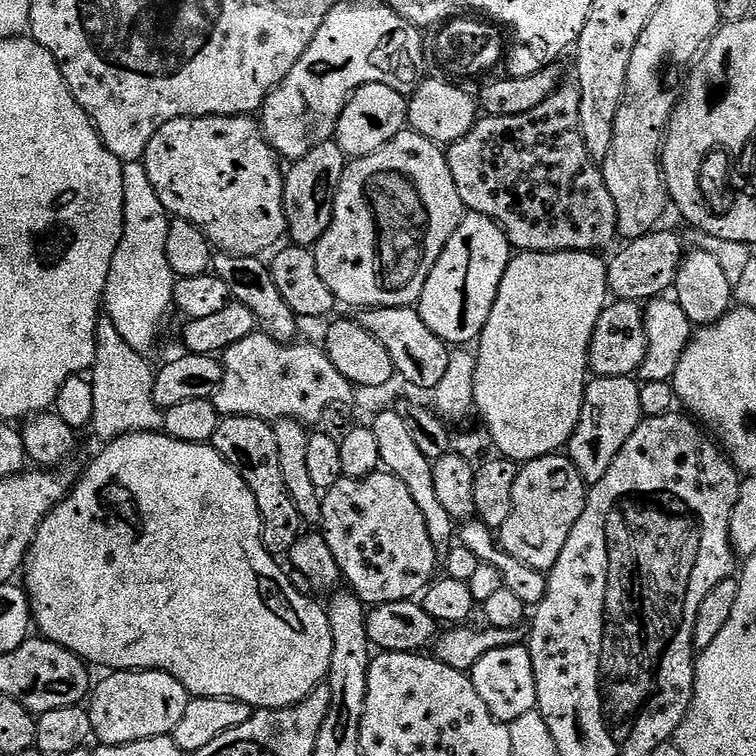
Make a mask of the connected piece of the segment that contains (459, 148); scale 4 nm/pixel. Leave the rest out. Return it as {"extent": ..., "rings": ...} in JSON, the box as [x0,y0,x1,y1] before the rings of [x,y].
{"extent":[446,83,617,252],"rings":[[[561,83],[556,91],[551,92],[541,104],[534,106],[528,112],[513,116],[485,115],[483,118],[477,119],[470,134],[447,145],[446,155],[450,170],[454,174],[454,184],[458,186],[458,194],[462,198],[465,209],[468,212],[482,214],[494,221],[495,224],[499,224],[500,229],[508,235],[513,249],[520,252],[596,252],[604,250],[600,248],[606,247],[612,239],[617,239],[616,203],[604,181],[601,165],[593,160],[592,155],[586,150],[586,142],[580,133],[580,90],[575,83]]]}

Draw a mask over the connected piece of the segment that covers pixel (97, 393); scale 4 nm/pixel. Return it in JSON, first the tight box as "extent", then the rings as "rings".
{"extent":[90,318,165,441],"rings":[[[104,318],[96,325],[96,358],[90,369],[95,410],[90,426],[101,441],[114,440],[132,432],[163,431],[165,411],[153,398],[156,372],[149,363],[147,357],[138,354],[138,350],[118,334],[111,320]]]}

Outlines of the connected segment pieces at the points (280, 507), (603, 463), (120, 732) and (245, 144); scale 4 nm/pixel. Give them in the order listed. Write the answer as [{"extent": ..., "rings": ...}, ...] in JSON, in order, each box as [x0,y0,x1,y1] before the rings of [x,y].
[{"extent":[210,416,302,558],"rings":[[[225,416],[218,430],[214,430],[210,443],[234,470],[238,470],[257,499],[265,547],[277,558],[287,557],[296,539],[302,535],[302,521],[298,506],[282,478],[282,466],[278,466],[278,438],[274,438],[272,424],[253,416]]]},{"extent":[566,376,642,485],"rings":[[[596,376],[584,391],[584,405],[578,426],[566,445],[566,455],[589,485],[597,484],[618,458],[622,446],[634,434],[642,419],[640,384],[631,376]]]},{"extent":[87,671,190,745],"rings":[[[113,671],[95,685],[87,705],[92,734],[101,745],[133,744],[159,736],[171,736],[186,710],[190,695],[167,672]]]},{"extent":[142,115,288,256],"rings":[[[251,115],[183,116],[180,120],[166,122],[166,126],[162,126],[158,130],[158,134],[154,134],[154,138],[150,138],[150,146],[146,146],[142,162],[146,166],[146,174],[150,174],[150,182],[154,182],[154,190],[158,190],[158,198],[162,198],[162,206],[166,206],[166,210],[175,219],[189,220],[191,224],[196,225],[207,236],[209,244],[215,246],[221,253],[234,256],[260,256],[264,254],[267,248],[273,247],[272,249],[275,249],[281,243],[281,241],[279,242],[280,239],[282,241],[285,239],[288,231],[288,218],[284,213],[285,173],[282,168],[280,172],[281,161],[278,159],[276,151],[272,149],[271,144],[264,137],[264,129]]]}]

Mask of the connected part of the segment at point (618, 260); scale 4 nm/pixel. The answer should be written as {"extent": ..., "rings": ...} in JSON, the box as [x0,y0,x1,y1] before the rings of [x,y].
{"extent":[608,232,686,302],"rings":[[[647,232],[642,238],[627,241],[625,248],[608,265],[608,291],[616,300],[647,302],[663,297],[673,287],[681,260],[686,255],[686,244],[672,232]]]}

